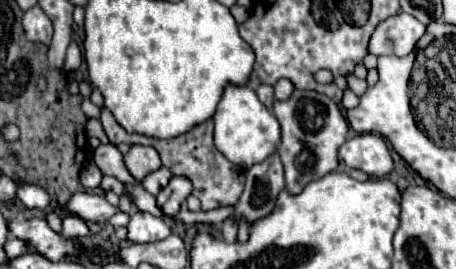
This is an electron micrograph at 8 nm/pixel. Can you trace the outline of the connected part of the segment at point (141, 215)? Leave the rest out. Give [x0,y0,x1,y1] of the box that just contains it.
[127,212,171,244]

